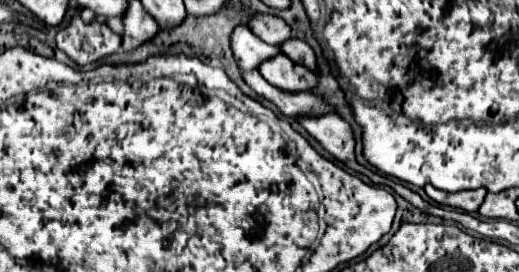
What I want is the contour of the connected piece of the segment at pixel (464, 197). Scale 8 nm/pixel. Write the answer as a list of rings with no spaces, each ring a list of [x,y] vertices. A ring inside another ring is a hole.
[[[426,185],[424,187],[426,195],[444,205],[444,207],[452,207],[452,209],[462,209],[462,211],[478,211],[478,207],[482,205],[484,197],[486,197],[486,189],[480,187],[480,189],[464,189],[464,191],[458,191],[458,193],[440,193],[440,189],[432,189],[432,185]]]

